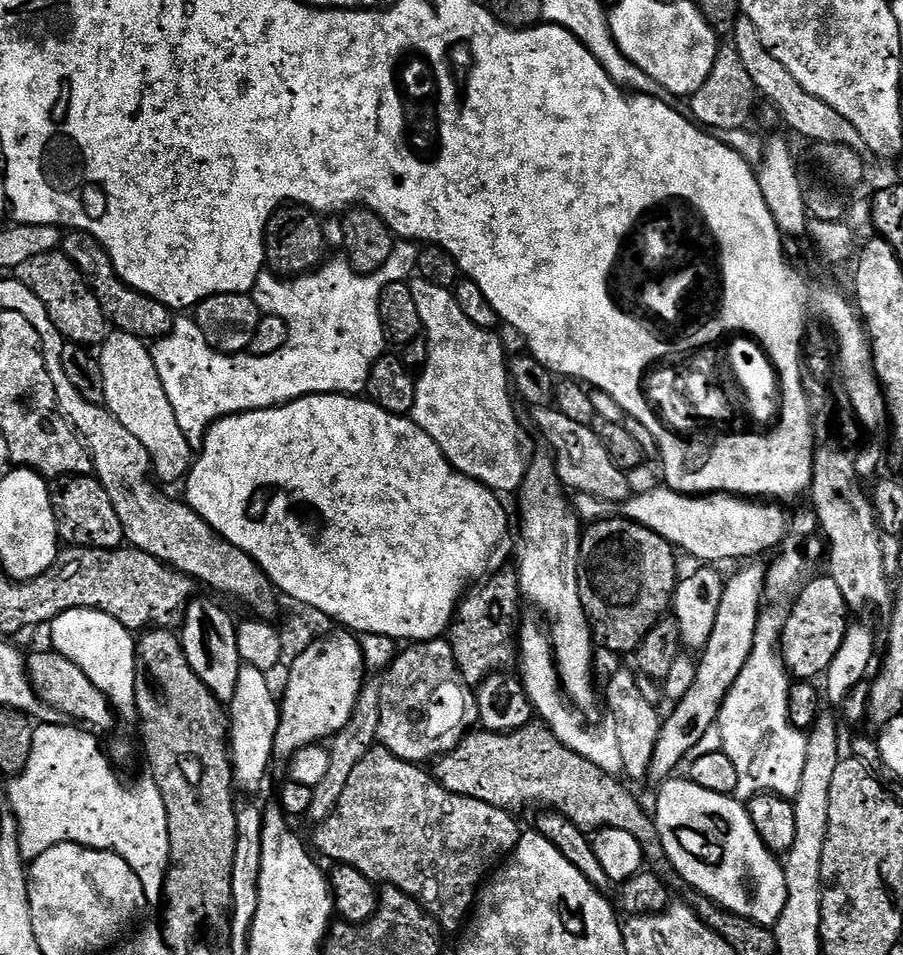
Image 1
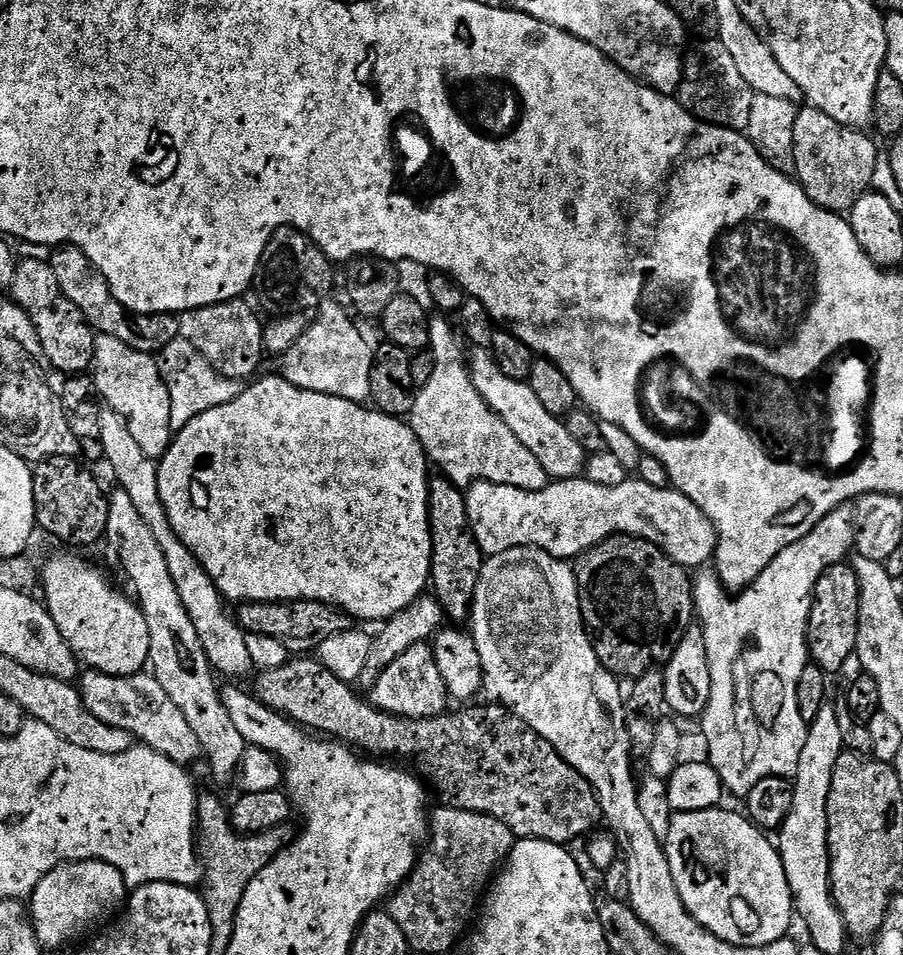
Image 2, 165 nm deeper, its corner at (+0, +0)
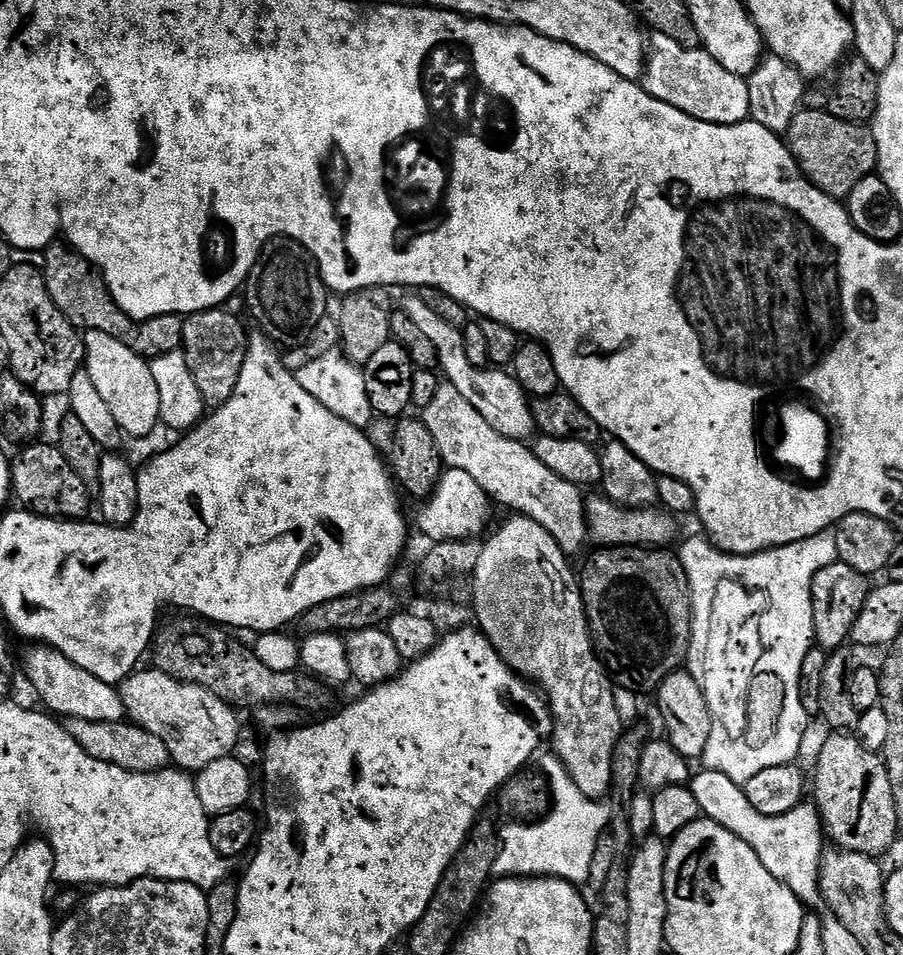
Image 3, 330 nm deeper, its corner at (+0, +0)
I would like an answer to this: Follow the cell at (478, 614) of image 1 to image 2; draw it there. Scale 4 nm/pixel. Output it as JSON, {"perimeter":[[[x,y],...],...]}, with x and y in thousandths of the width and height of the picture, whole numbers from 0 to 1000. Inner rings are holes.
{"perimeter":[[[491,496],[484,498],[484,503],[482,499],[474,509],[474,537],[478,555],[476,616],[497,650],[517,650],[523,640],[523,627],[538,583],[536,577],[529,572],[518,546],[515,516],[495,498]]]}

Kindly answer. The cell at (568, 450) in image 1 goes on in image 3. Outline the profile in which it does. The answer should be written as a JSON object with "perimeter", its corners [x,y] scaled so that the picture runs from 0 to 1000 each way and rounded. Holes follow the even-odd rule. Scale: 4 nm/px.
{"perimeter":[[[464,308],[449,310],[452,311],[445,318],[445,326],[472,349],[476,358],[481,358],[491,397],[501,402],[503,408],[507,408],[507,413],[512,413],[512,417],[516,417],[516,421],[520,421],[520,425],[525,425],[525,429],[529,429],[529,434],[534,434],[534,438],[538,438],[538,442],[543,442],[543,446],[551,450],[551,454],[566,461],[584,462],[584,457],[588,458],[595,451],[595,447],[589,437],[587,416],[571,395],[545,383],[528,383],[523,380],[516,373],[511,345],[498,341],[498,337],[493,337],[491,333],[485,333],[485,329],[481,329],[481,325],[476,325],[476,320],[467,316]]]}

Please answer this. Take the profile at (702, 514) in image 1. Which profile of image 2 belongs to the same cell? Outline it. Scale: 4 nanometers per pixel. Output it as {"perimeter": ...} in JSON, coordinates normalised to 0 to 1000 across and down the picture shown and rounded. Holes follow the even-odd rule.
{"perimeter":[[[649,501],[637,503],[617,503],[609,505],[600,513],[574,513],[574,509],[556,509],[547,505],[530,503],[516,515],[516,534],[518,546],[523,552],[525,563],[529,572],[536,577],[537,583],[547,580],[556,580],[556,576],[587,572],[596,576],[605,576],[609,581],[620,586],[632,587],[635,584],[648,578],[651,574],[664,570],[677,561],[705,561],[728,570],[735,579],[746,588],[751,588],[756,595],[775,597],[780,591],[793,581],[793,556],[769,530],[763,519],[756,519],[748,511],[730,511],[711,505],[708,501],[697,501],[689,505],[689,509],[662,509]]]}

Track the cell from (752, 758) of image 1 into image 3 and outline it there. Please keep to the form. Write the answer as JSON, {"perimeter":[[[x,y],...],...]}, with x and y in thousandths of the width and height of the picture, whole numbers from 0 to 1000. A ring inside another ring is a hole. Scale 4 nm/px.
{"perimeter":[[[920,556],[907,557],[891,565],[885,565],[878,570],[870,572],[862,572],[860,574],[849,574],[846,578],[836,578],[829,582],[814,582],[812,578],[801,578],[798,574],[793,573],[787,564],[781,563],[779,560],[766,561],[759,568],[754,574],[751,574],[751,581],[755,593],[760,597],[760,605],[764,614],[764,622],[766,623],[766,671],[764,672],[764,681],[762,682],[762,690],[760,693],[795,693],[786,699],[793,699],[791,704],[800,704],[797,699],[802,697],[806,702],[804,695],[819,695],[817,702],[819,706],[824,704],[824,714],[826,716],[833,710],[839,710],[846,704],[846,697],[850,693],[850,702],[857,702],[857,733],[855,737],[844,737],[844,756],[833,756],[835,764],[822,764],[815,775],[804,773],[804,769],[800,769],[797,764],[786,764],[786,777],[782,777],[782,785],[777,793],[777,800],[781,805],[786,807],[794,807],[796,810],[804,810],[804,814],[812,817],[817,822],[823,822],[831,819],[831,815],[835,815],[835,810],[842,809],[844,806],[853,806],[853,802],[866,802],[867,800],[878,799],[883,794],[882,791],[886,787],[886,782],[890,779],[890,757],[897,754],[896,747],[891,746],[888,735],[886,734],[886,703],[888,702],[888,689],[893,689],[893,685],[901,677],[901,647],[899,646],[899,610],[901,609],[901,601],[906,601],[906,597],[910,597],[910,593],[919,593],[927,590],[928,586],[928,572],[926,571],[925,560]]]}

